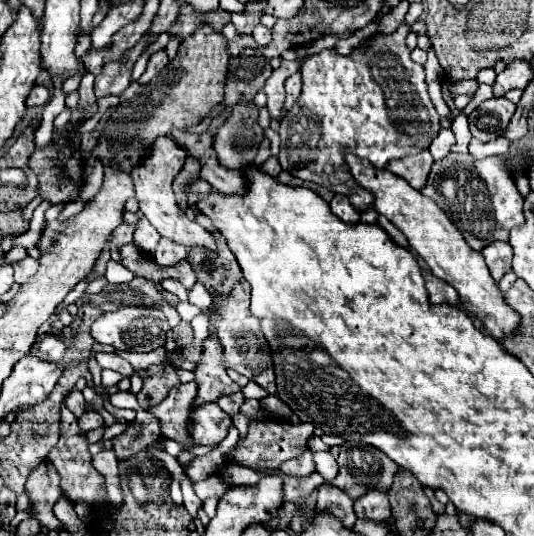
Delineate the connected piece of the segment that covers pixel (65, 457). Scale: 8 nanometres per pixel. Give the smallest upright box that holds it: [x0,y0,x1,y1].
[48,399,108,503]

